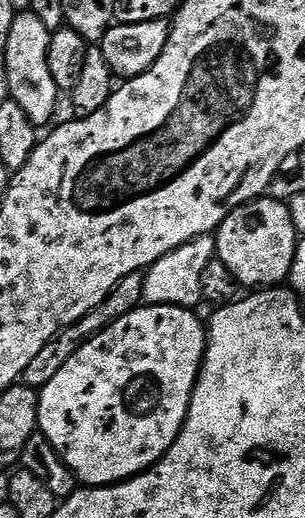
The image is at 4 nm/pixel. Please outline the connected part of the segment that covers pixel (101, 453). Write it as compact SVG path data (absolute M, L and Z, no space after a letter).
M137 306L82 344L39 392L38 431L61 454L80 485L105 488L146 472L173 446L187 420L191 395L207 354L207 328L190 308Z

